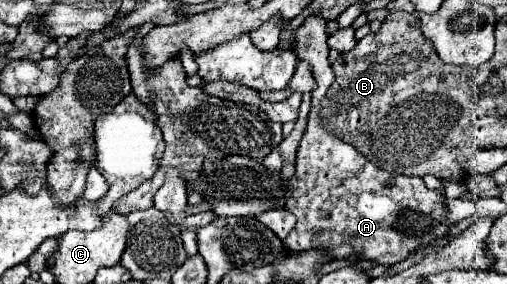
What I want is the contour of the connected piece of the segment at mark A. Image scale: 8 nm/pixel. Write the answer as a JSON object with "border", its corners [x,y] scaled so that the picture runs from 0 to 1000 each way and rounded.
{"border":[[[609,60],[590,102],[586,102],[586,151],[582,187],[590,208],[602,208],[613,229],[617,271],[625,285],[625,306],[617,313],[617,363],[609,391],[606,454],[590,496],[586,525],[586,602],[570,637],[574,687],[566,708],[566,736],[586,764],[586,792],[578,820],[562,842],[562,870],[574,884],[609,884],[609,877],[641,877],[645,905],[653,912],[732,912],[751,933],[775,933],[807,905],[822,870],[854,863],[862,842],[874,842],[882,813],[890,806],[890,785],[882,771],[882,729],[878,729],[878,687],[862,665],[842,665],[834,630],[826,623],[799,623],[783,609],[755,602],[728,574],[696,511],[680,504],[669,475],[661,475],[629,412],[633,398],[633,349],[641,342],[645,313],[661,285],[661,257],[653,243],[653,222],[645,208],[649,165],[645,165],[645,74],[633,74],[633,60]]]}

